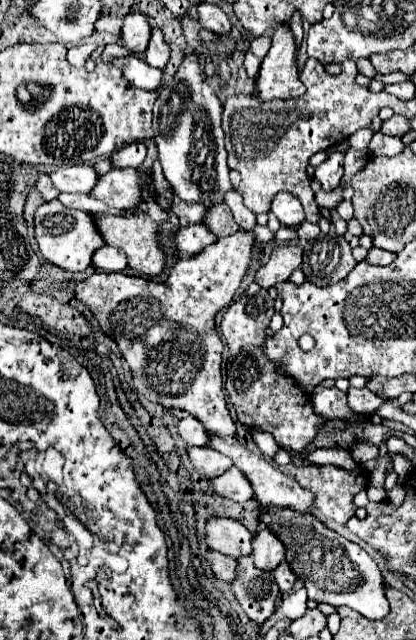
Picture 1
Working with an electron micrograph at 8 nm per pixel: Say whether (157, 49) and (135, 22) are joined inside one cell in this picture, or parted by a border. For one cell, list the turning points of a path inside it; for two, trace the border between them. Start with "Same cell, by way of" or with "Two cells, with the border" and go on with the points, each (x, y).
Two cells, with the border (145, 52), (147, 50), (147, 45), (151, 36), (151, 29), (153, 25)

